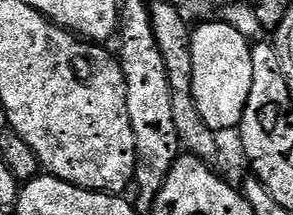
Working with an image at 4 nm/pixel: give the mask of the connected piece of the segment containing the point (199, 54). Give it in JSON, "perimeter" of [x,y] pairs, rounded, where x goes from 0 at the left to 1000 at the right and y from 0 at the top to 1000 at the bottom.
{"perimeter":[[[689,112],[659,135],[652,177],[655,233],[655,437],[666,447],[669,502],[703,586],[741,623],[761,623],[782,595],[809,600],[826,572],[826,535],[846,474],[846,437],[860,419],[860,205],[840,186],[819,140],[785,112]]]}

